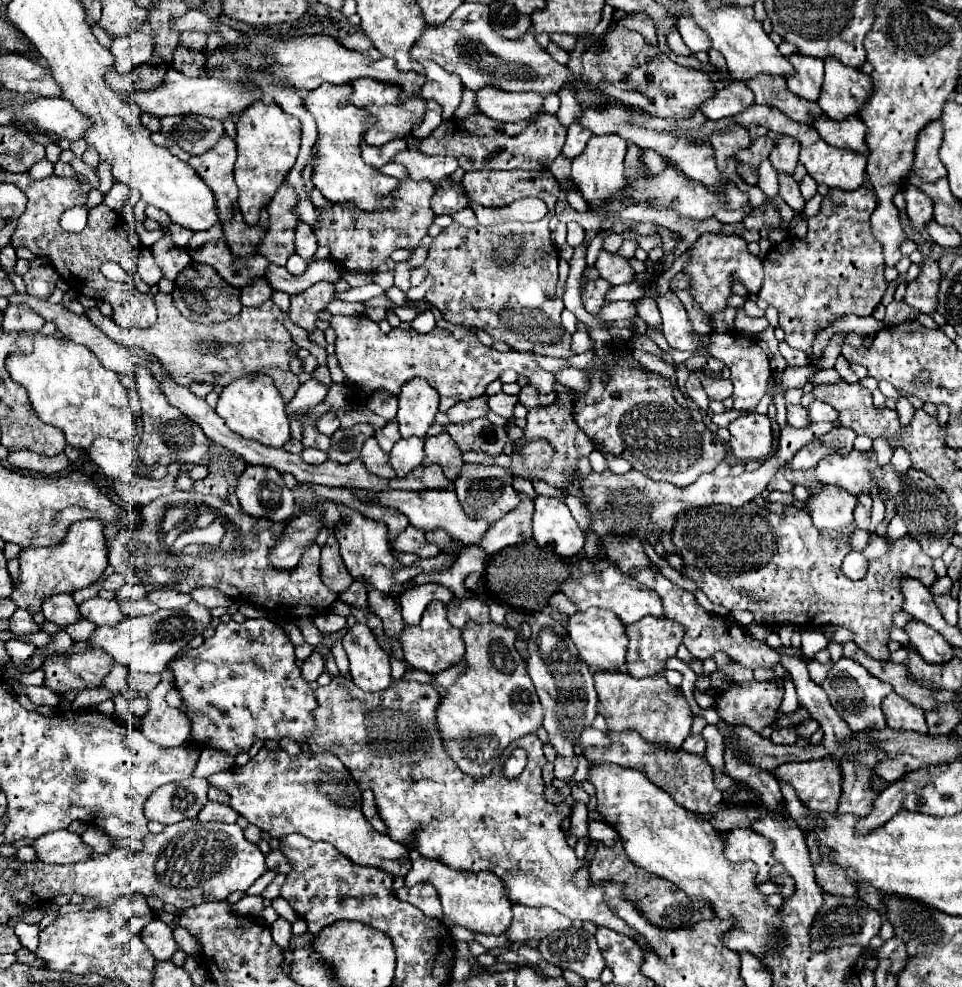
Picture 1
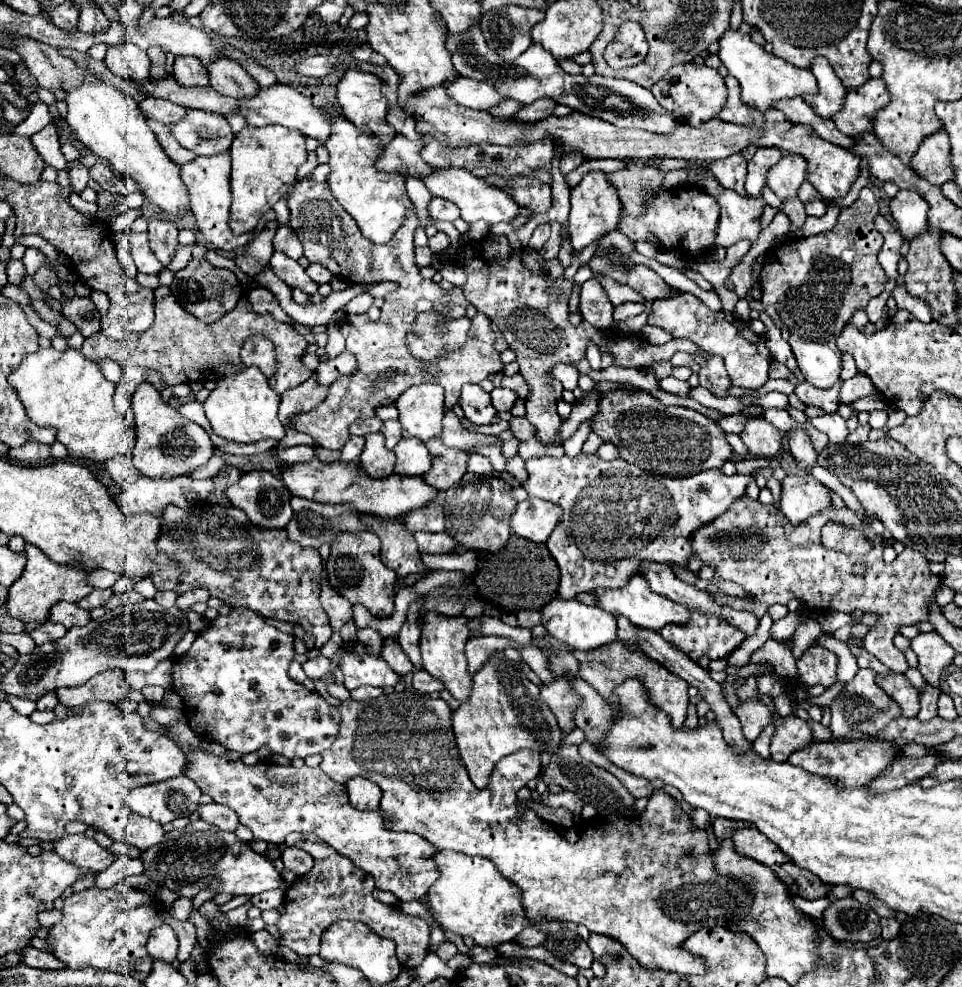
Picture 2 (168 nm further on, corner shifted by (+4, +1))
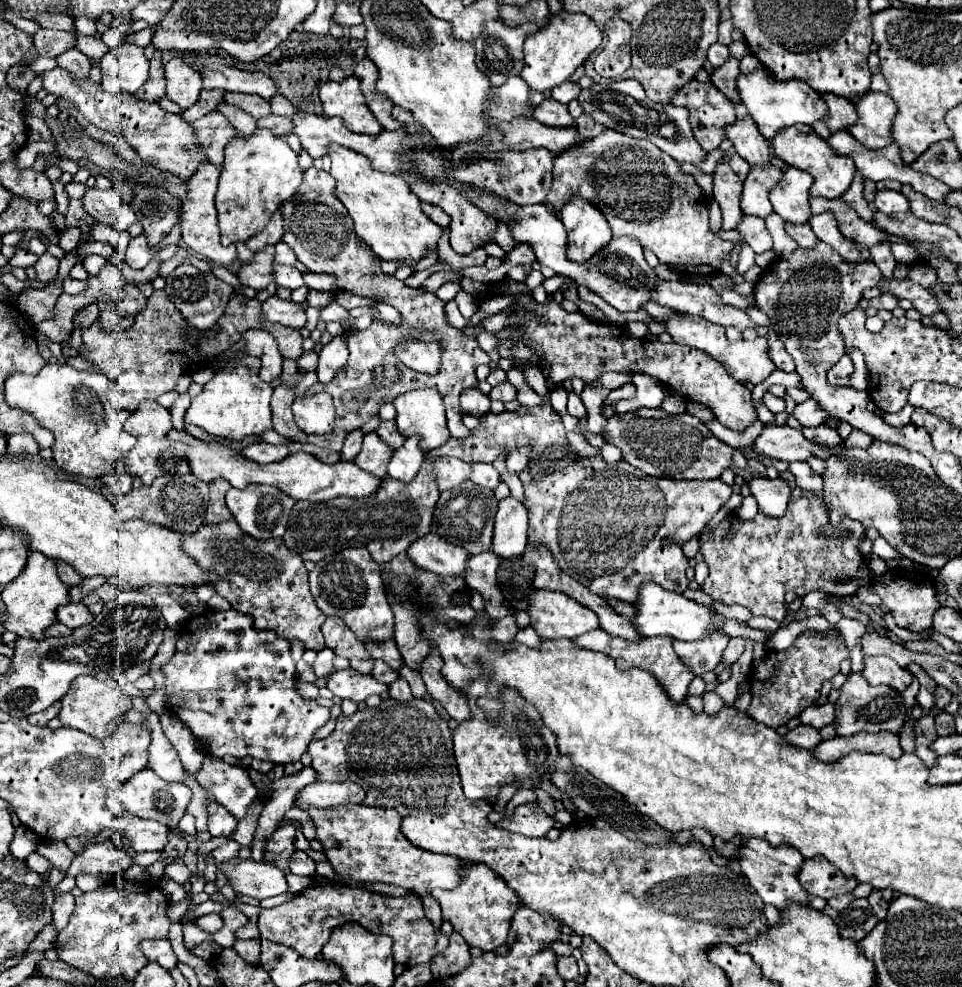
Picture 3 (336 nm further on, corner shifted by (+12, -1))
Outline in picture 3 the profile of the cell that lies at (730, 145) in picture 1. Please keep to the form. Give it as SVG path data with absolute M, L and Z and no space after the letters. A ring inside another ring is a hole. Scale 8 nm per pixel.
M718 163L714 171L714 199L722 209L722 229L736 229L742 221L740 209L742 181L728 163Z

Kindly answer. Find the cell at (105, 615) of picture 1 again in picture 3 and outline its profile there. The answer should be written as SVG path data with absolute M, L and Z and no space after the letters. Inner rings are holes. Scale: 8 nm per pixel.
M86 577L86 579L80 583L78 591L80 591L82 595L88 595L88 593L90 593L90 591L94 591L96 587L100 587L102 583L106 583L106 579L104 579L104 577Z

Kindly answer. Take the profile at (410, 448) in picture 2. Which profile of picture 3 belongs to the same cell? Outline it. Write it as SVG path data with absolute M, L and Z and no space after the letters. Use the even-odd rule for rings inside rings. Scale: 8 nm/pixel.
M408 437L406 443L394 451L394 455L388 463L388 475L392 479L408 483L416 477L422 461L424 461L424 451L420 449L418 443L420 443L420 439Z

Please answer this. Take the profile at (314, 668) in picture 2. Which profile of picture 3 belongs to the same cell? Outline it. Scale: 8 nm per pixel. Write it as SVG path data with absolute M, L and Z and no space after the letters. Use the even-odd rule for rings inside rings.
M322 649L320 653L318 653L318 657L316 657L316 661L314 661L314 673L318 675L318 677L326 677L326 675L330 675L332 671L334 671L334 665L332 665L332 649Z

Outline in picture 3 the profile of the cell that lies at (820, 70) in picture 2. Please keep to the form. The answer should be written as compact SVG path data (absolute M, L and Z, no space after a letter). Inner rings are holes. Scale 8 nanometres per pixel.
M826 93L822 95L824 101L828 103L828 111L830 111L830 119L828 119L828 125L826 123L816 123L814 125L814 131L822 137L822 139L830 139L834 133L838 131L844 131L848 129L850 125L854 125L858 121L858 113L856 113L856 107L844 99L844 97L838 97L838 95L832 95L832 93Z

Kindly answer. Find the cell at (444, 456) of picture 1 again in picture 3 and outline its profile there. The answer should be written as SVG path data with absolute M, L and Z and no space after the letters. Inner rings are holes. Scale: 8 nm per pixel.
M448 457L448 459L438 459L436 461L436 477L438 477L438 487L440 491L446 489L456 489L460 483L470 479L470 463L464 463L460 459Z

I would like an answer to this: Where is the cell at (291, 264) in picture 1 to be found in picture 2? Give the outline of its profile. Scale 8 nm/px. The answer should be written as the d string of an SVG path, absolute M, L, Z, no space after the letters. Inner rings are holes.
M276 251L276 253L272 255L272 259L270 259L270 265L272 265L274 273L276 273L286 285L290 285L291 288L300 289L306 294L312 294L317 291L319 287L318 284L314 283L314 281L306 275L306 271L298 265L298 261L290 259L288 255Z

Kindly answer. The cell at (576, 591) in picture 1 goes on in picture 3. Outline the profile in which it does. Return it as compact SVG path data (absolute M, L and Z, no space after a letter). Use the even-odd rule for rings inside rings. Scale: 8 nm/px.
M646 583L640 587L640 599L634 605L638 609L638 615L634 617L634 627L640 635L654 637L654 635L670 635L680 641L698 641L704 639L706 633L716 631L724 625L724 617L716 611L712 611L706 605L700 605L692 599L684 599L684 595L662 589L656 583Z

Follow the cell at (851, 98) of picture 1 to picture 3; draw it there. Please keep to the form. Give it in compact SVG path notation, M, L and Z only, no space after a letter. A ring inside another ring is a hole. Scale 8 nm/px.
M868 91L856 105L860 123L852 127L852 135L868 149L882 149L892 143L892 123L898 113L896 101L886 93Z

